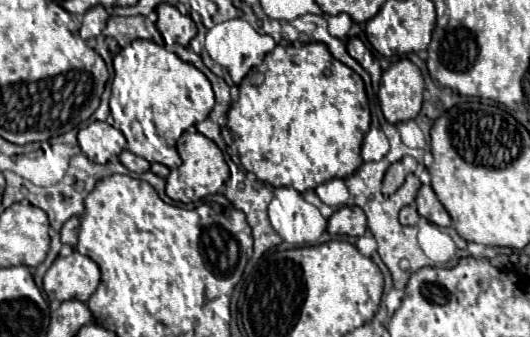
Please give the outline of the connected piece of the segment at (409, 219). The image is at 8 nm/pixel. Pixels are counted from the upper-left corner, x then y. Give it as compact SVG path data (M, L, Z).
M415 203L401 209L401 213L399 213L399 223L401 225L417 225L417 221L419 221L419 213L417 213Z

